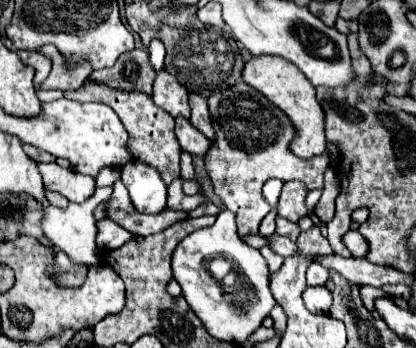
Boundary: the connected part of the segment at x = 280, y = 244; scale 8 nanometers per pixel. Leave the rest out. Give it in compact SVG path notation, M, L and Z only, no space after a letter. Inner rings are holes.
M274 232L272 236L266 236L266 240L268 240L268 246L270 246L276 254L280 254L280 256L284 256L284 258L296 254L296 244L294 244L292 240L284 238L284 236L278 236L276 232Z

